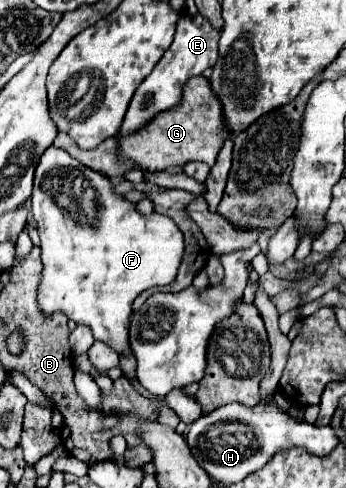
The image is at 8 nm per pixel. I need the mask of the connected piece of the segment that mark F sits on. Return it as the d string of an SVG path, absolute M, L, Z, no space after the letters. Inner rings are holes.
M48 147L38 161L30 205L38 223L44 265L36 293L42 315L50 317L52 313L62 311L78 325L90 327L94 339L106 343L116 353L132 355L128 341L132 303L142 291L174 281L184 251L180 229L166 215L142 215L136 209L136 203L114 191L114 185L108 177L86 169L80 161L58 147ZM58 167L80 169L82 175L90 179L100 203L96 223L80 223L66 215L66 211L62 211L52 201L52 195L42 189L42 181L48 171Z

